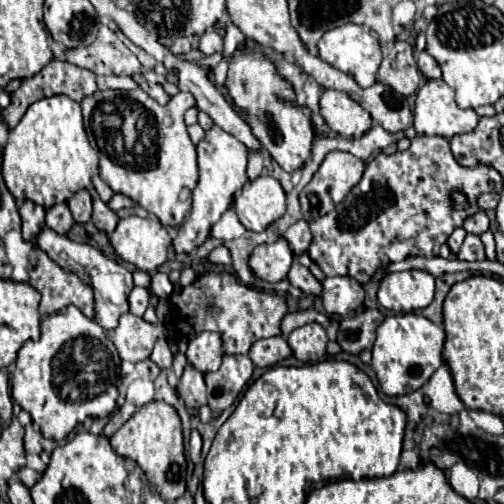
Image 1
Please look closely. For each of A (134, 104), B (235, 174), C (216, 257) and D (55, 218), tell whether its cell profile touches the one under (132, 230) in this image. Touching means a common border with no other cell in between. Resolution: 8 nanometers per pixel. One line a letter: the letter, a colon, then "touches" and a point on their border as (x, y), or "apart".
A: touches (159, 221)
B: touches (171, 243)
C: apart
D: apart

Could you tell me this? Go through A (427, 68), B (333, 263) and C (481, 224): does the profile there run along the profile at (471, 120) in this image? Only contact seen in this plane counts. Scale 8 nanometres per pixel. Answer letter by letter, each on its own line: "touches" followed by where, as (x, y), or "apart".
A: touches (432, 78)
B: touches (435, 135)
C: apart

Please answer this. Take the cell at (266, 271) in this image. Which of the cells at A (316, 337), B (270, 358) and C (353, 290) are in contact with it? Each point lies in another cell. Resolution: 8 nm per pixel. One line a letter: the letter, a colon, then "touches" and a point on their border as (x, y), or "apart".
A: apart
B: apart
C: apart

